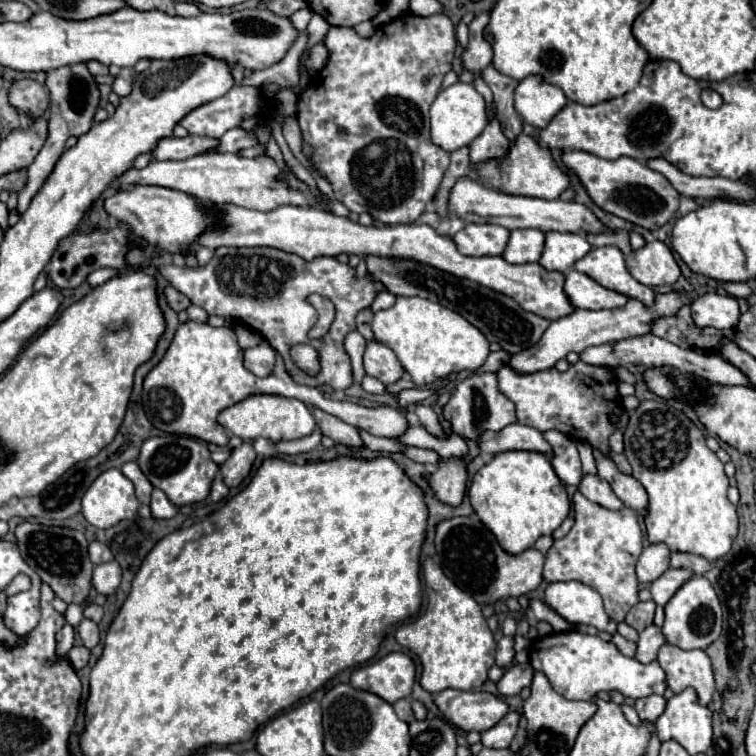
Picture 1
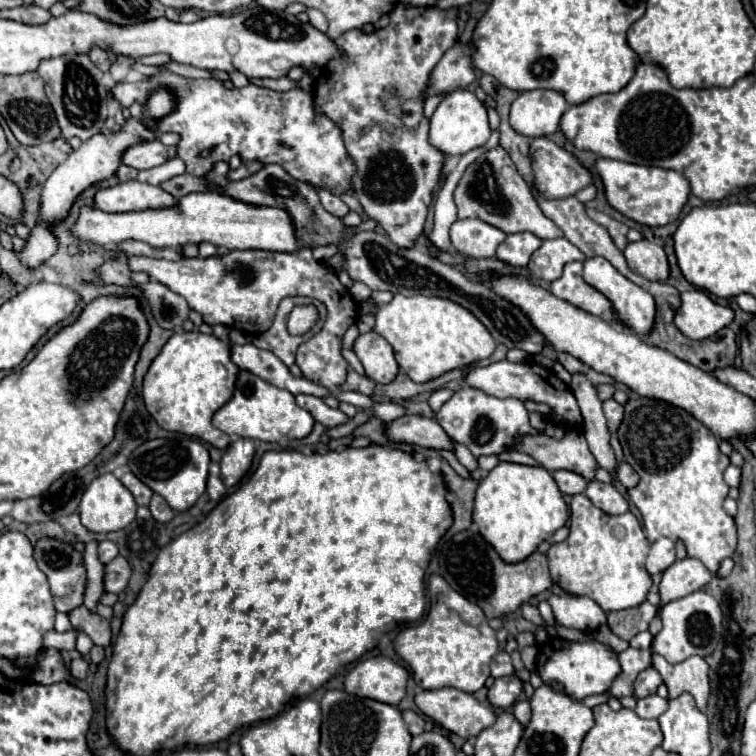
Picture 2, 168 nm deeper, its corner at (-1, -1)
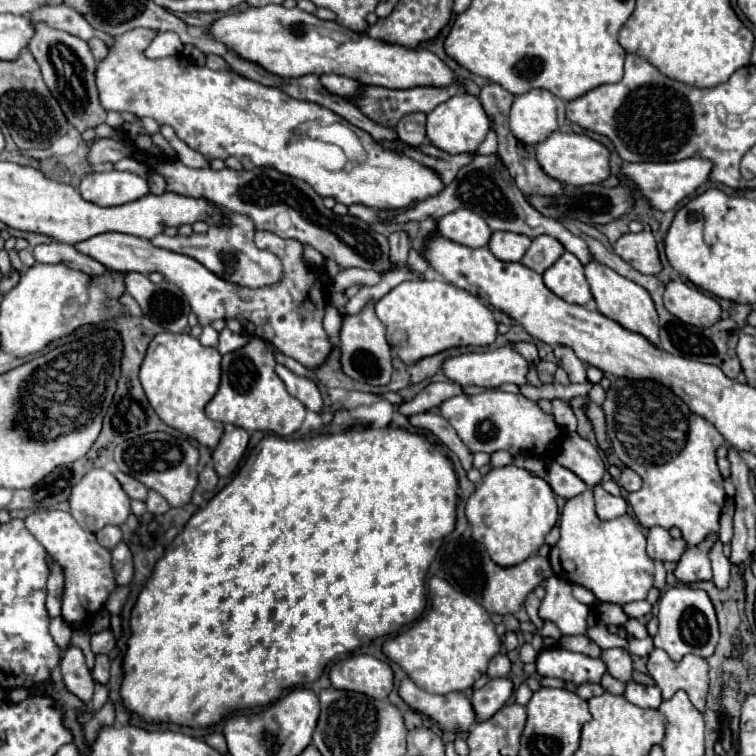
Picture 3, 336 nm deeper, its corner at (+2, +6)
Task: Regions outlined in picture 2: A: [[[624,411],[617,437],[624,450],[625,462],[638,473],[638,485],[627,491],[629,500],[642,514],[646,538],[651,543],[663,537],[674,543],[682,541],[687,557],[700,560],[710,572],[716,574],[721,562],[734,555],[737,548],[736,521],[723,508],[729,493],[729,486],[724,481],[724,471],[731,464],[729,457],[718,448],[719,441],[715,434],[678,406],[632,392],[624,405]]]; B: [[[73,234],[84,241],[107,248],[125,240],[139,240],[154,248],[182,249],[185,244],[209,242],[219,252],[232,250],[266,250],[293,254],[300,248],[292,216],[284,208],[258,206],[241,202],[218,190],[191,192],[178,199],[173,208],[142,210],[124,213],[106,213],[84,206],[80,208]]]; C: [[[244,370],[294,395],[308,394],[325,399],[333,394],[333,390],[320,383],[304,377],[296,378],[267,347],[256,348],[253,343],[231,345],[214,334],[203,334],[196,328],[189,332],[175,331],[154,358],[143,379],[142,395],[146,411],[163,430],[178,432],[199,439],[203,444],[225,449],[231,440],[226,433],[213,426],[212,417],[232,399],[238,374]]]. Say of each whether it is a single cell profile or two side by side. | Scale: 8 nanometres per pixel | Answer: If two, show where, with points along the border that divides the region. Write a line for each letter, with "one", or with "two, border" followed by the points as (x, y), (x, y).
A: one
B: one
C: two, border (231, 345), (231, 360), (241, 370)

